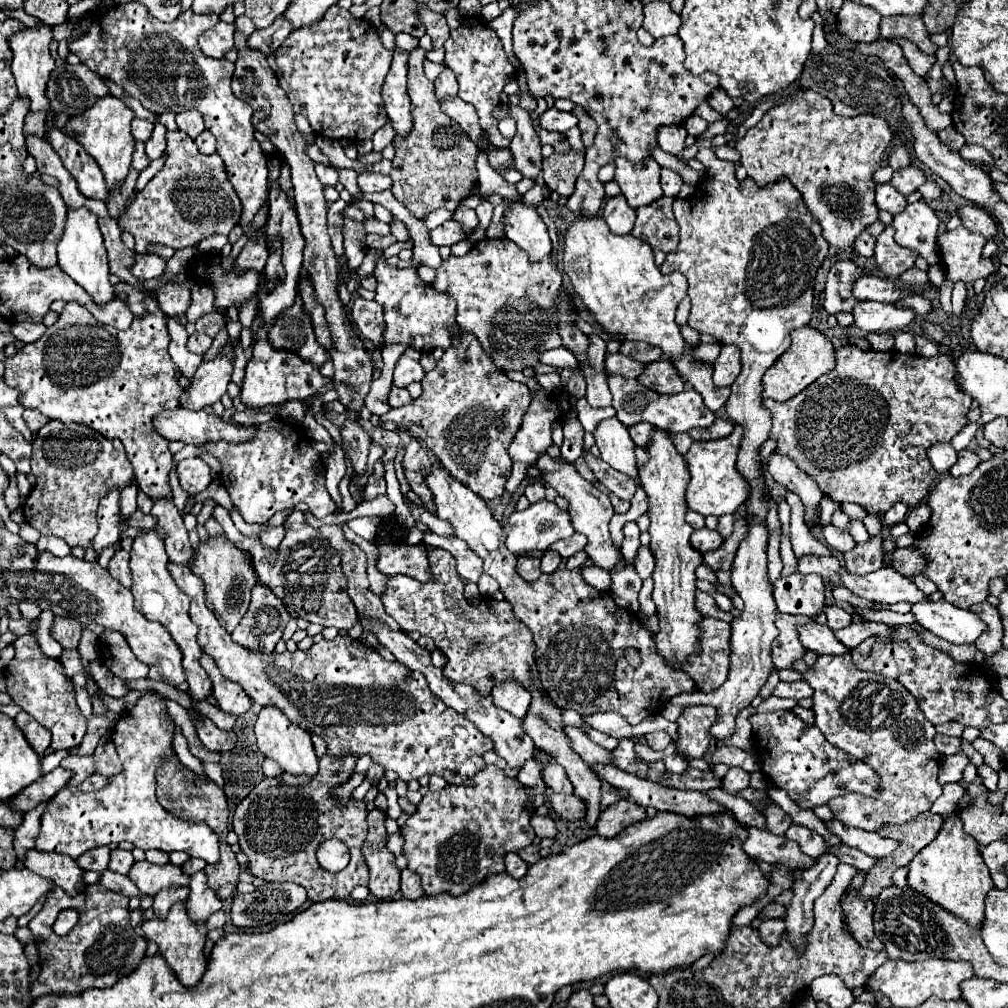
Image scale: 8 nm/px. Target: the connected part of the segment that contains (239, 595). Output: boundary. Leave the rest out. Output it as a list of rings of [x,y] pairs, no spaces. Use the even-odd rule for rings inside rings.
[[[225,535],[209,539],[207,543],[199,545],[199,555],[191,571],[205,581],[207,607],[215,613],[215,617],[221,621],[225,631],[231,633],[245,615],[247,605],[251,601],[251,587],[255,585],[255,573],[251,565],[247,565],[243,551],[237,549],[231,541],[227,541]]]

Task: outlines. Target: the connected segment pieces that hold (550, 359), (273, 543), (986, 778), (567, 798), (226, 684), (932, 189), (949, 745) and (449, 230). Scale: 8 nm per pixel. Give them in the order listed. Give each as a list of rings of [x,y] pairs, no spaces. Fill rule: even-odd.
[[[565,347],[543,353],[541,363],[549,363],[549,365],[559,367],[559,369],[573,369],[573,371],[579,369],[579,361],[575,361],[575,355]]]
[[[271,527],[261,533],[261,543],[267,545],[267,549],[277,549],[283,537],[285,537],[285,527]]]
[[[983,765],[983,767],[979,767],[979,775],[981,775],[983,785],[985,785],[989,791],[997,791],[997,783],[999,783],[997,771],[993,771],[989,765]]]
[[[551,793],[551,795],[549,795],[549,801],[551,801],[551,805],[553,805],[553,811],[555,811],[561,819],[567,819],[567,821],[581,821],[581,819],[585,819],[587,805],[583,805],[583,799],[581,799],[581,797]]]
[[[203,655],[201,665],[203,665],[203,669],[209,673],[209,677],[213,681],[213,695],[215,695],[221,711],[231,713],[231,715],[243,715],[243,713],[247,713],[251,709],[251,705],[253,705],[251,697],[247,697],[247,693],[237,683],[225,679],[219,673],[215,661],[211,661],[211,657]]]
[[[925,181],[917,191],[923,195],[923,199],[935,199],[941,195],[941,189],[935,181]]]
[[[937,733],[935,735],[935,747],[941,755],[949,757],[949,755],[955,755],[961,751],[961,739],[959,737],[949,737],[949,735],[941,735]]]
[[[445,221],[443,225],[439,225],[439,227],[435,227],[435,229],[429,231],[429,241],[433,245],[449,245],[451,247],[457,241],[467,239],[469,233],[471,231],[463,231],[457,221]]]

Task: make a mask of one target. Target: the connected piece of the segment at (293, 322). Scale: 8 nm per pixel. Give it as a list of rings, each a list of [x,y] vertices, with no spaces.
[[[299,297],[295,305],[283,311],[283,315],[279,315],[279,319],[273,323],[269,341],[271,345],[275,345],[275,349],[291,349],[301,359],[311,361],[317,367],[321,367],[329,359],[329,353],[315,341],[311,321],[303,311]]]

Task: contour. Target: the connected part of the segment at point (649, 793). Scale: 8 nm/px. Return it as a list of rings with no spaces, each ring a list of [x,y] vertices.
[[[593,763],[591,765],[593,773],[599,775],[599,781],[607,781],[619,789],[625,789],[629,793],[629,799],[633,799],[635,803],[639,803],[641,807],[655,807],[659,811],[673,811],[673,813],[681,813],[685,817],[695,817],[695,815],[705,815],[705,813],[719,813],[719,811],[725,811],[723,805],[719,805],[717,801],[711,801],[709,797],[705,797],[701,791],[679,791],[679,789],[671,789],[667,785],[661,785],[661,783],[653,783],[653,781],[647,781],[647,779],[639,779],[615,765],[603,765],[603,763]]]

